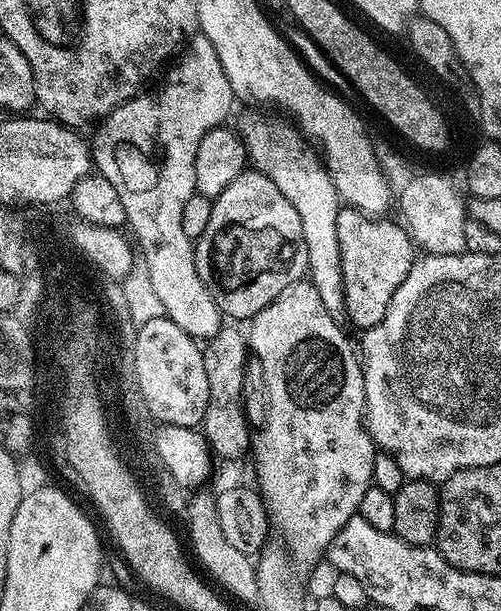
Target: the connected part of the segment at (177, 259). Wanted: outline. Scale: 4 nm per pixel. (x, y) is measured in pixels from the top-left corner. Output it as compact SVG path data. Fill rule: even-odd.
M195 35L174 66L167 74L163 88L155 92L146 90L126 100L97 125L98 133L92 139L92 164L101 176L112 182L116 194L120 194L120 202L124 202L126 224L134 231L133 239L140 249L141 259L142 256L146 259L144 266L152 278L156 295L160 302L164 302L165 316L195 340L205 342L224 327L224 317L204 282L200 282L194 257L195 241L184 234L180 217L184 214L184 202L192 198L196 186L196 150L200 138L204 138L208 130L223 127L229 121L226 119L236 105L236 97L228 82L228 74L224 74L224 66L220 66L220 58L216 58L216 50L206 36Z

